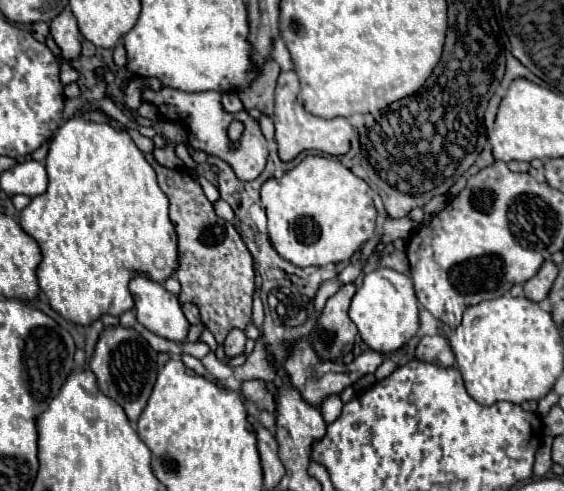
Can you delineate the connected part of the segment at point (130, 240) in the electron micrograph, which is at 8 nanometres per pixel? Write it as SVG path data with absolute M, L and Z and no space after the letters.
M87 109L87 111L91 111L91 113L87 113L87 117L93 117L93 119L85 121L85 113L73 115L69 121L65 121L57 129L55 137L49 141L49 153L47 153L47 159L45 159L45 167L47 167L47 175L49 175L49 187L47 187L45 193L33 197L31 203L20 212L19 217L19 224L23 231L27 235L31 235L37 241L39 249L41 249L41 263L37 267L39 287L49 297L51 307L55 311L59 311L67 321L71 321L75 325L89 325L91 321L99 319L103 313L119 317L121 313L129 311L133 307L133 297L131 297L127 285L129 285L129 279L133 279L135 275L145 275L145 277L149 277L153 281L163 283L177 269L177 233L175 233L175 227L171 225L171 219L169 219L169 213L167 213L169 201L167 201L165 193L159 189L159 185L157 185L157 177L155 177L155 171L153 171L151 163L145 159L145 155L139 151L139 147L133 143L131 135L123 127L119 127L111 117L107 117L99 109Z

